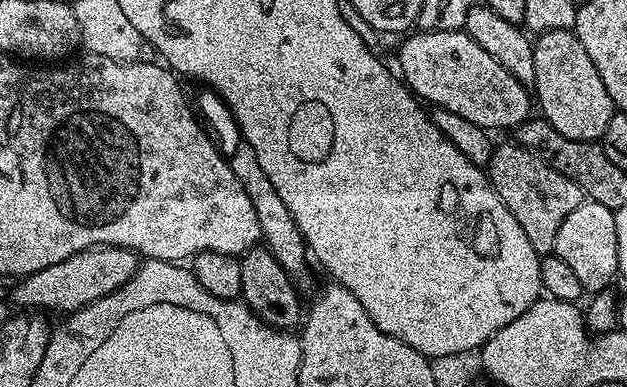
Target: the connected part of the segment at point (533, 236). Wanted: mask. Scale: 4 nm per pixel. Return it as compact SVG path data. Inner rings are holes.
M518 143L494 146L491 162L485 166L485 172L491 179L491 186L497 191L501 203L509 207L513 219L521 223L521 231L525 231L525 239L533 246L533 251L540 255L554 254L557 243L557 231L561 231L561 223L585 200L585 194L573 179L561 175L549 163L545 163Z

